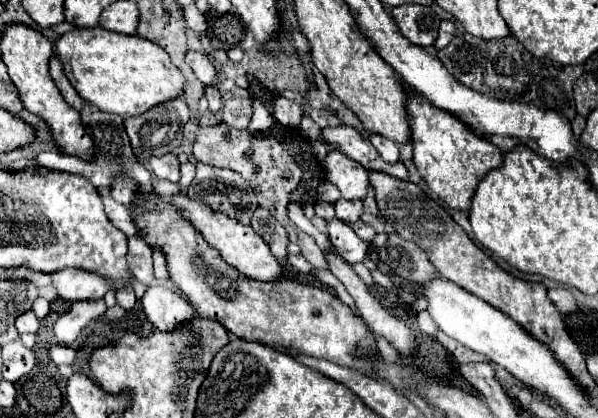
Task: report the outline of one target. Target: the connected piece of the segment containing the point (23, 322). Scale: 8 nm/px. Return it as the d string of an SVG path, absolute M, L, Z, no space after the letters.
M26 311L26 313L22 313L22 315L16 319L16 329L18 329L20 333L36 333L38 327L40 327L40 321L38 321L38 317L34 315L34 311Z

